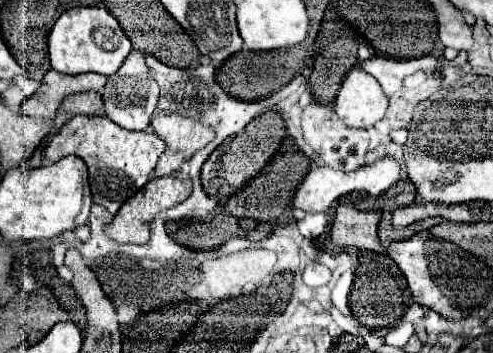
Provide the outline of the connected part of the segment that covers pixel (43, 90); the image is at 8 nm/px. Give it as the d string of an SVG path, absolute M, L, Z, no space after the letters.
M49 71L43 79L43 85L23 101L21 113L27 117L45 117L53 119L57 107L69 93L83 91L103 91L107 77L99 73L83 73L83 75L65 75L57 71Z

